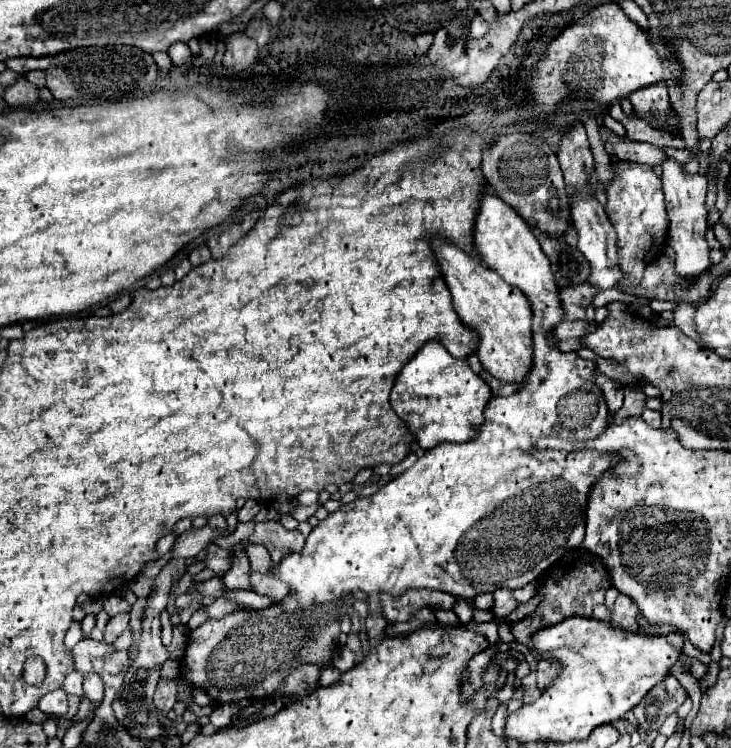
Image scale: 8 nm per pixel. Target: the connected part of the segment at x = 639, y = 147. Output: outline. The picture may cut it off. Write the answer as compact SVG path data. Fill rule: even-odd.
M601 131L603 139L607 141L605 147L607 147L607 153L615 153L619 159L623 161L631 161L631 163L647 163L647 165L661 165L667 155L661 147L655 147L651 143L637 143L637 141L627 141L627 139L621 139L617 137L615 133L607 133L607 131Z

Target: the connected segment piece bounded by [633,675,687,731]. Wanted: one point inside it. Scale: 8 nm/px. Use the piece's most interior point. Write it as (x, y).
(665, 698)

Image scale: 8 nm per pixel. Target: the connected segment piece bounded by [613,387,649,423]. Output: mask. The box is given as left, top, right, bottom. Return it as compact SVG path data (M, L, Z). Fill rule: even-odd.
M625 387L625 403L623 407L615 413L613 417L613 423L623 423L627 417L637 417L641 415L641 411L645 409L645 403L647 403L647 395L639 389L633 389L633 387Z

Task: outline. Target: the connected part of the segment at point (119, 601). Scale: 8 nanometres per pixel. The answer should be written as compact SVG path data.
M107 595L107 597L103 597L103 609L113 617L117 613L129 613L131 605L119 595Z

